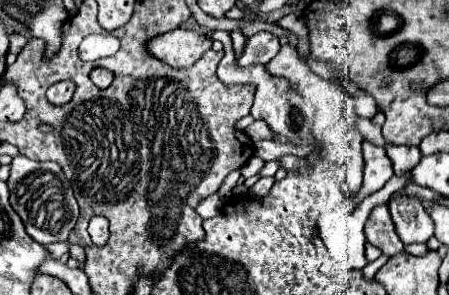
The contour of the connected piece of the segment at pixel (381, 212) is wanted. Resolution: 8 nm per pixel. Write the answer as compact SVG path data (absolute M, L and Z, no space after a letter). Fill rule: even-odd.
M386 203L372 209L366 221L366 241L378 247L388 257L404 253L404 243L400 241L398 233L394 233L394 221Z

